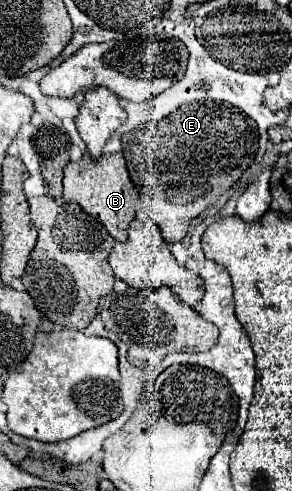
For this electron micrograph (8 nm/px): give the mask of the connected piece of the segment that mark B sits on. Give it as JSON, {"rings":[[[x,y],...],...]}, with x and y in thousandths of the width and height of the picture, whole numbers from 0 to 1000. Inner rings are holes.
{"rings":[[[384,312],[384,316],[349,316],[342,324],[288,320],[274,328],[240,328],[219,340],[219,409],[253,409],[267,413],[301,438],[329,442],[349,450],[349,458],[370,466],[370,475],[397,491],[432,491],[438,487],[438,454],[459,446],[473,422],[479,422],[479,393],[452,377],[425,316],[418,312]]]}

